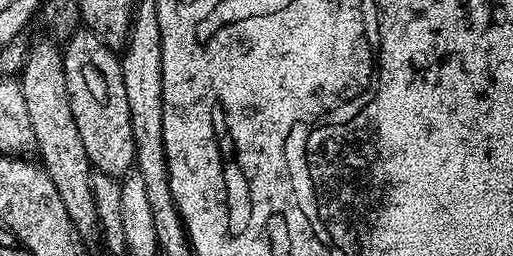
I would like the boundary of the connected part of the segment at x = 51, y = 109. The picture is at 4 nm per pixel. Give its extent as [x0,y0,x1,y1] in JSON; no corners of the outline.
[19,40,98,238]

